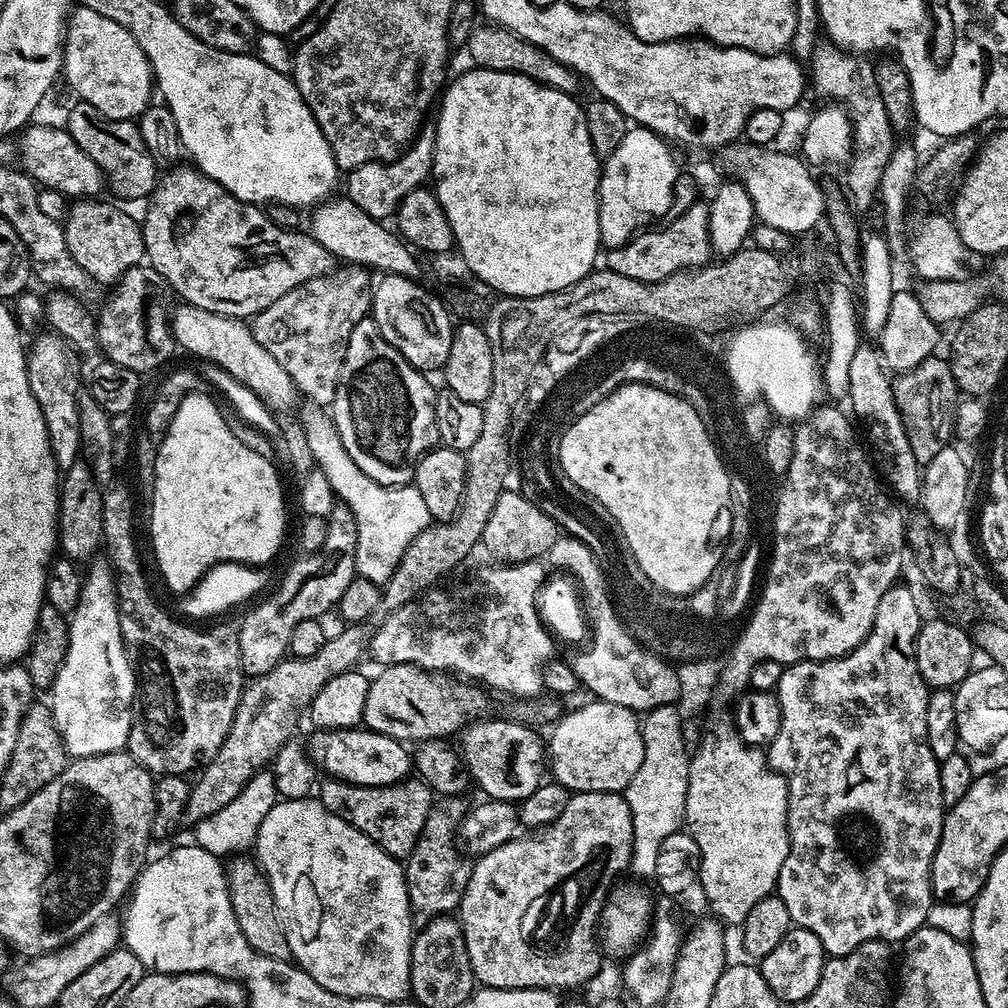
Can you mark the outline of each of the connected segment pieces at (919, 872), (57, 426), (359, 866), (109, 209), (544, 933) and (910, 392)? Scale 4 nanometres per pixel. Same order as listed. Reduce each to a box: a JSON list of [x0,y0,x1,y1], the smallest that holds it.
[[766,586,946,957],[27,332,81,471],[254,795,414,1002],[64,198,145,286],[458,792,634,990],[891,354,958,466]]

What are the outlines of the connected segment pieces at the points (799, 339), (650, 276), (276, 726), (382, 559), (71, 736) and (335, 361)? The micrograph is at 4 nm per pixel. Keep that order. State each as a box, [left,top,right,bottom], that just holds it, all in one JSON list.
[[728,318,822,422],[607,203,714,284],[184,624,370,826],[319,452,430,586],[50,558,138,758],[251,267,374,406]]

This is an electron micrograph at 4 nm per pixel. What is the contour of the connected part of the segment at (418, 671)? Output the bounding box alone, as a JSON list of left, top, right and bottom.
[362,664,488,742]

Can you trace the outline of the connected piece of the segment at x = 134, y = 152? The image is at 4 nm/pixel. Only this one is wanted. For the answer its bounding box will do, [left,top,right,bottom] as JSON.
[66,102,158,200]

